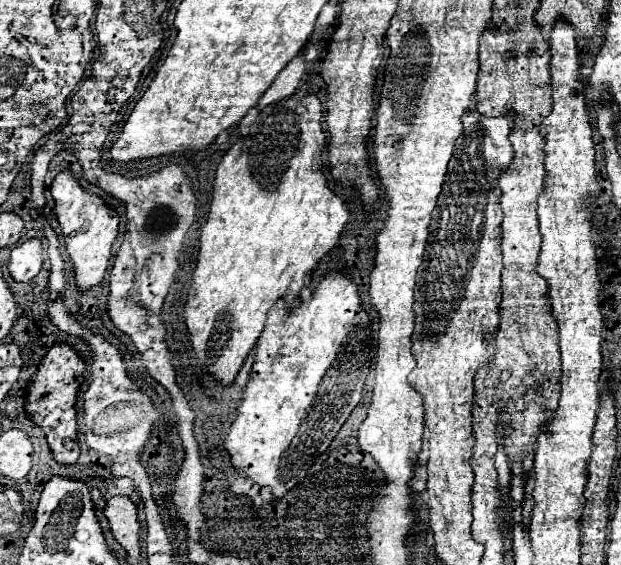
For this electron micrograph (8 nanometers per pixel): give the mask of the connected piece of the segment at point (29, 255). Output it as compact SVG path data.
M31 238L21 246L13 248L9 258L9 274L15 282L29 282L39 274L43 264L43 242L39 238Z

